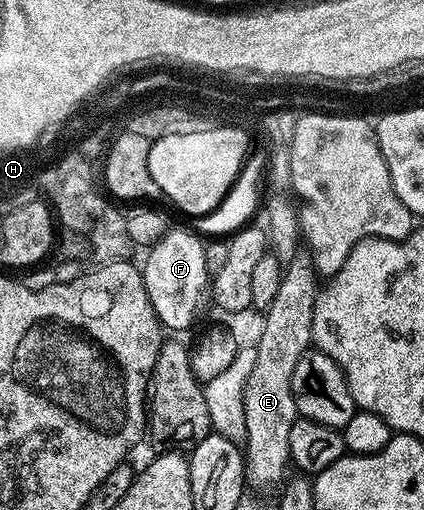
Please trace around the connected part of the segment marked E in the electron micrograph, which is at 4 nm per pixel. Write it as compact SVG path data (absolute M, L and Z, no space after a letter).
M297 257L284 267L280 293L276 293L272 305L264 313L264 333L256 346L256 361L252 365L252 373L248 373L244 389L245 482L249 486L251 483L258 491L270 491L274 486L277 488L287 478L286 467L291 466L292 425L300 418L292 397L292 373L296 373L296 361L300 361L312 343L312 317L320 290L317 281L314 265L309 258Z

